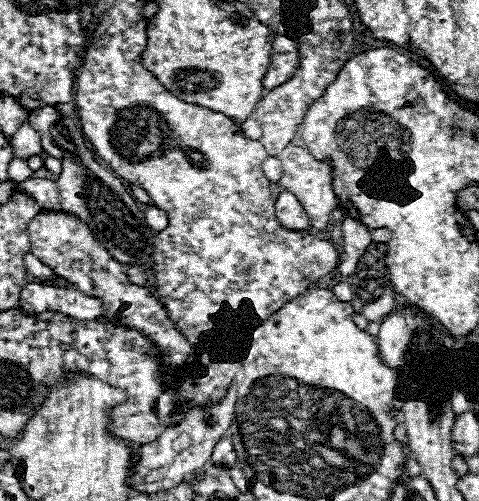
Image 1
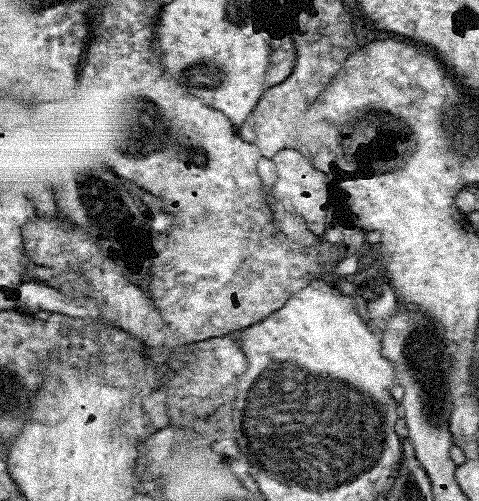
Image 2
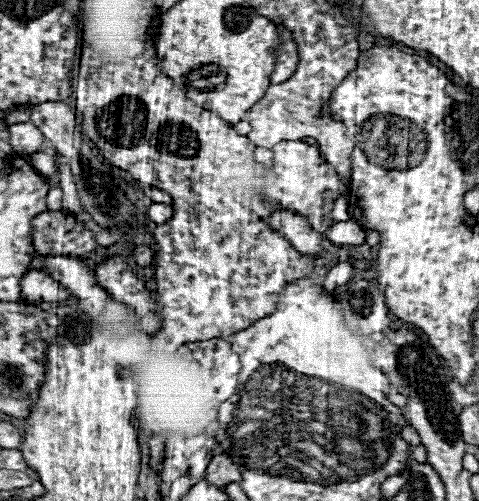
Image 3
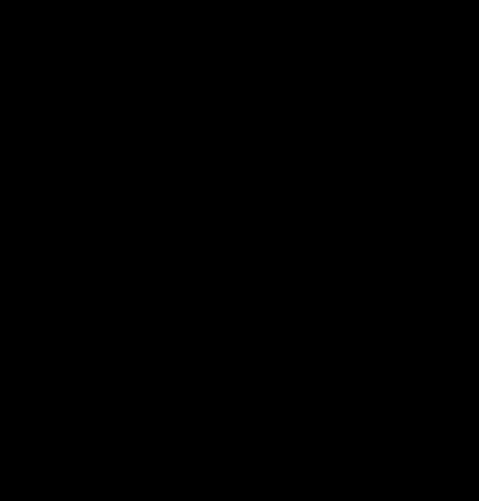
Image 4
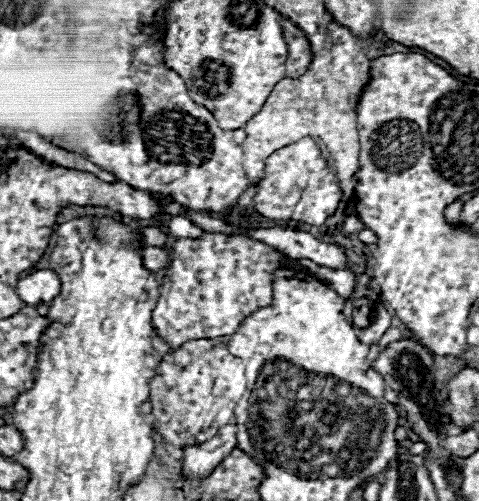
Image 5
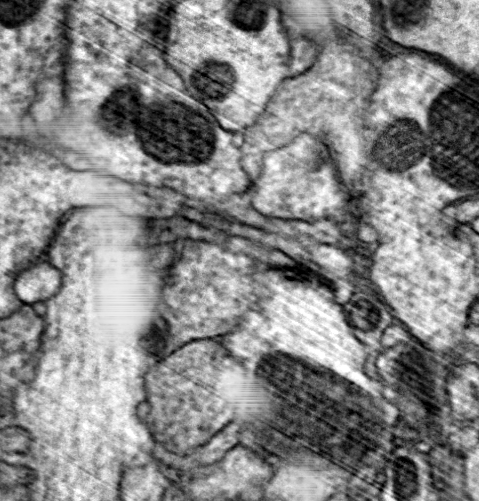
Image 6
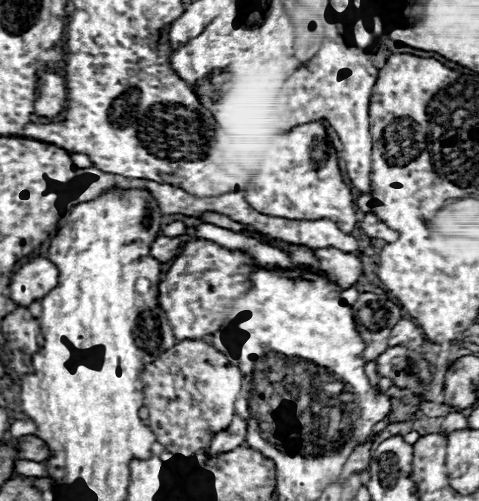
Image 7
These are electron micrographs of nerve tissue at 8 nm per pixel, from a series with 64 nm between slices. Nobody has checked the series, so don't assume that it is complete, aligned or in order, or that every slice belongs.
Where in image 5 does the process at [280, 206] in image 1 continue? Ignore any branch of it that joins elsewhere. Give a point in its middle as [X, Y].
[298, 244]

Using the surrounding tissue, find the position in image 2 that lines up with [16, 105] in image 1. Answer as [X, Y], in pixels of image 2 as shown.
[18, 100]

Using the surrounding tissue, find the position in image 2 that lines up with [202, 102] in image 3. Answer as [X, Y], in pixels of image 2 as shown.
[208, 101]

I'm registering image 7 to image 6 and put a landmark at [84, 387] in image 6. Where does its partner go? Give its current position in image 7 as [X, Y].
[88, 392]

